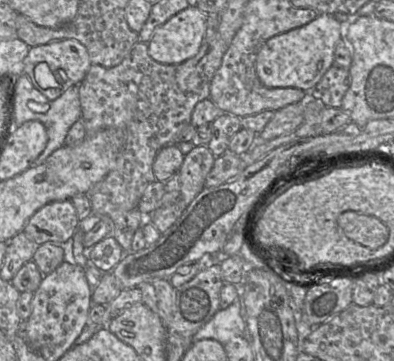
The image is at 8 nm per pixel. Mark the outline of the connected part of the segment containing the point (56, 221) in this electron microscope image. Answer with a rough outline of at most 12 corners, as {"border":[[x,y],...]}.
{"border":[[71,200],[54,201],[26,223],[38,245],[67,243],[79,225]]}

